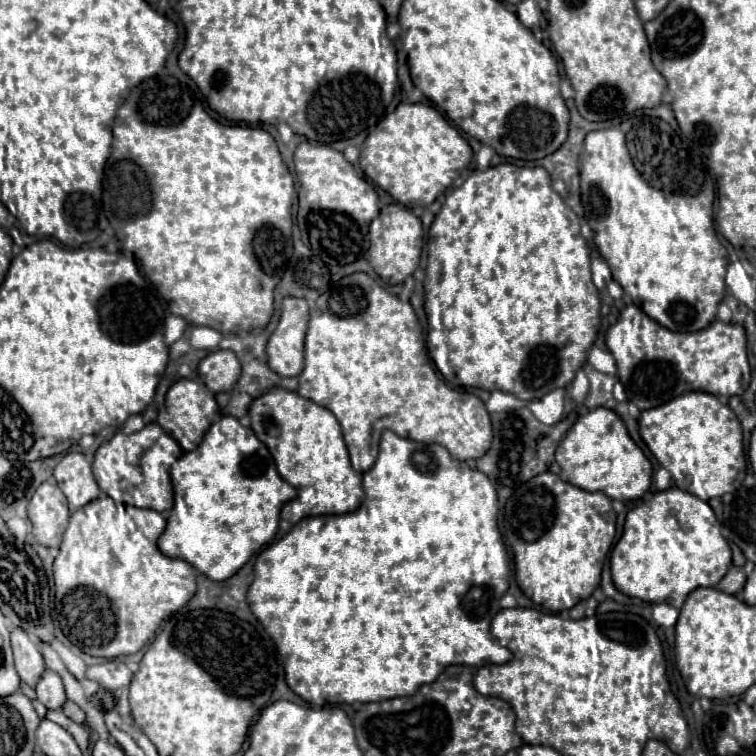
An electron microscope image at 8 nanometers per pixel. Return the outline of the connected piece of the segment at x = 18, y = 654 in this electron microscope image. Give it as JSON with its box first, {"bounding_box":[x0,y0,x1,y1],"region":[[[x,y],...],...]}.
{"bounding_box":[12,629,46,689],"region":[[[14,629],[12,631],[12,651],[14,651],[14,661],[16,661],[16,671],[22,683],[36,689],[40,675],[44,675],[46,671],[46,663],[38,649],[38,643],[30,639],[22,629]]]}

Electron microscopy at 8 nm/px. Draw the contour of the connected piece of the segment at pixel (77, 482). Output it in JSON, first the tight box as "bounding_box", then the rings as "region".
{"bounding_box":[54,453,100,511],"region":[[[68,453],[54,469],[58,487],[68,499],[68,509],[78,511],[86,503],[94,501],[100,493],[98,483],[94,481],[92,467],[82,453]]]}

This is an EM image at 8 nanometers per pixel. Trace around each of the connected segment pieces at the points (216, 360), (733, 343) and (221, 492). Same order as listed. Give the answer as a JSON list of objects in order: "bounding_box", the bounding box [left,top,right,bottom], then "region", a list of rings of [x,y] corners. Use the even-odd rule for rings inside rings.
[{"bounding_box":[198,351,240,393],"region":[[[212,351],[200,361],[198,373],[212,393],[230,391],[240,377],[240,361],[232,351]]]},{"bounding_box":[606,305,750,409],"region":[[[628,305],[608,329],[606,345],[616,359],[618,379],[626,389],[626,397],[638,409],[658,407],[686,391],[706,391],[724,397],[742,395],[750,385],[746,333],[742,325],[714,321],[698,333],[676,333],[660,327],[638,305]]]},{"bounding_box":[158,415,296,581],"region":[[[224,415],[220,417],[216,423],[212,423],[212,427],[208,429],[208,433],[204,435],[204,441],[198,445],[198,449],[194,451],[188,451],[184,453],[170,469],[170,477],[172,477],[172,487],[174,487],[174,507],[168,515],[168,525],[166,525],[166,531],[162,533],[162,537],[158,539],[158,547],[164,555],[172,557],[172,559],[184,559],[188,561],[192,567],[196,567],[200,573],[204,573],[206,577],[210,577],[212,581],[224,581],[232,575],[236,575],[240,571],[240,567],[256,553],[260,551],[262,547],[266,547],[274,537],[276,537],[276,531],[278,531],[278,521],[280,521],[280,509],[284,503],[296,499],[296,489],[292,485],[288,485],[284,479],[280,479],[278,471],[276,471],[276,465],[274,465],[274,459],[270,455],[270,451],[266,449],[264,443],[260,443],[254,435],[254,431],[250,427],[242,427],[240,421],[236,417],[230,417],[230,415]]]}]

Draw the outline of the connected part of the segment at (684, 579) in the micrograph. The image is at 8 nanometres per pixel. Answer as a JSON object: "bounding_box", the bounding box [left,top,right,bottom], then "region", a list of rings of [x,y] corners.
{"bounding_box":[612,487,732,607],"region":[[[670,487],[656,491],[640,507],[628,511],[624,533],[612,549],[612,581],[618,591],[648,603],[682,607],[688,593],[698,587],[714,587],[732,565],[732,551],[720,533],[712,507],[688,491]]]}

